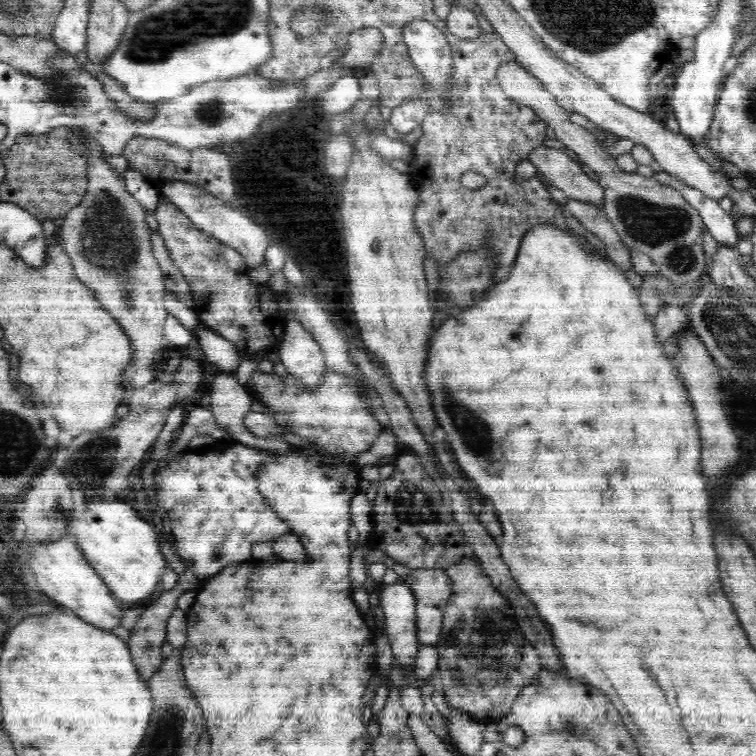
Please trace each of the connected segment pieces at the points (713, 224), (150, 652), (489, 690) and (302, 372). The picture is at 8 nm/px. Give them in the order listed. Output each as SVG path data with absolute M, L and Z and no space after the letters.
M664 170L654 171L651 178L664 186L675 188L690 203L690 206L699 212L705 228L718 243L736 247L743 237L735 227L736 214L727 213L718 205L717 200L709 199L701 190L684 184L682 180L678 180L676 176Z
M187 568L181 577L178 576L176 586L174 586L172 590L168 590L168 592L159 593L147 606L146 610L138 617L134 628L130 629L130 638L127 645L130 649L136 669L138 669L138 673L140 673L140 677L142 677L144 681L148 681L149 678L152 678L152 676L160 670L160 666L163 664L161 646L166 641L167 620L170 618L172 612L177 609L176 604L178 598L182 596L182 593L191 589L196 589L197 582L198 578L196 578L194 573Z
M476 556L461 558L445 572L451 580L451 594L436 644L445 699L453 709L477 722L496 722L510 713L520 690L536 680L543 663L524 640L512 607L508 608L503 596L491 585Z
M287 320L284 338L278 348L284 368L298 376L307 388L316 388L324 376L325 360L321 346L298 320Z

